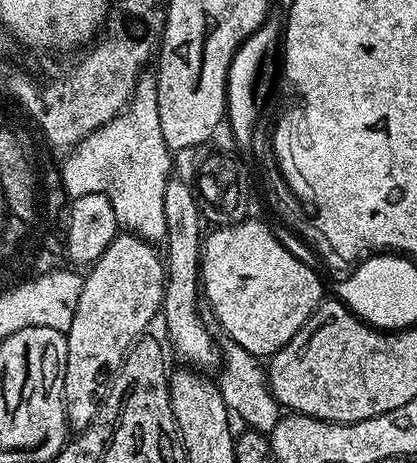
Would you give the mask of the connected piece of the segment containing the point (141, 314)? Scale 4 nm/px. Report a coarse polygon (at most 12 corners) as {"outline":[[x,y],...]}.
{"outline":[[117,234],[66,333],[64,413],[94,422],[157,319],[165,261]]}

